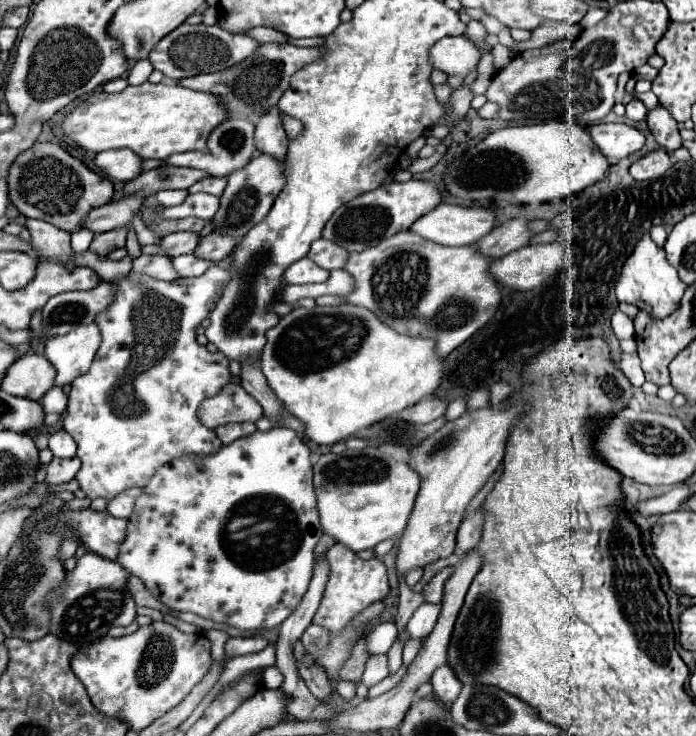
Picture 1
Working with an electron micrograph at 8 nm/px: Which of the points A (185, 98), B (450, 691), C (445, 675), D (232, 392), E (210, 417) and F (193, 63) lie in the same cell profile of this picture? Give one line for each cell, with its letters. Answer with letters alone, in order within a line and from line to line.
A
B C
D E
F

